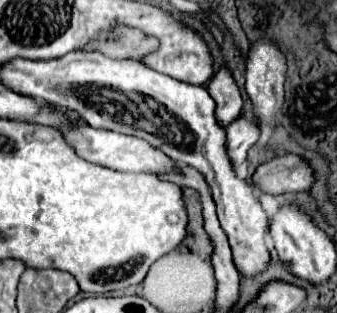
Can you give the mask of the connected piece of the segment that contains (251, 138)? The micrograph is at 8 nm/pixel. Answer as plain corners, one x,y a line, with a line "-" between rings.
243,112
227,126
227,152
235,166
247,158
247,150
259,140
259,136
261,126
251,112

